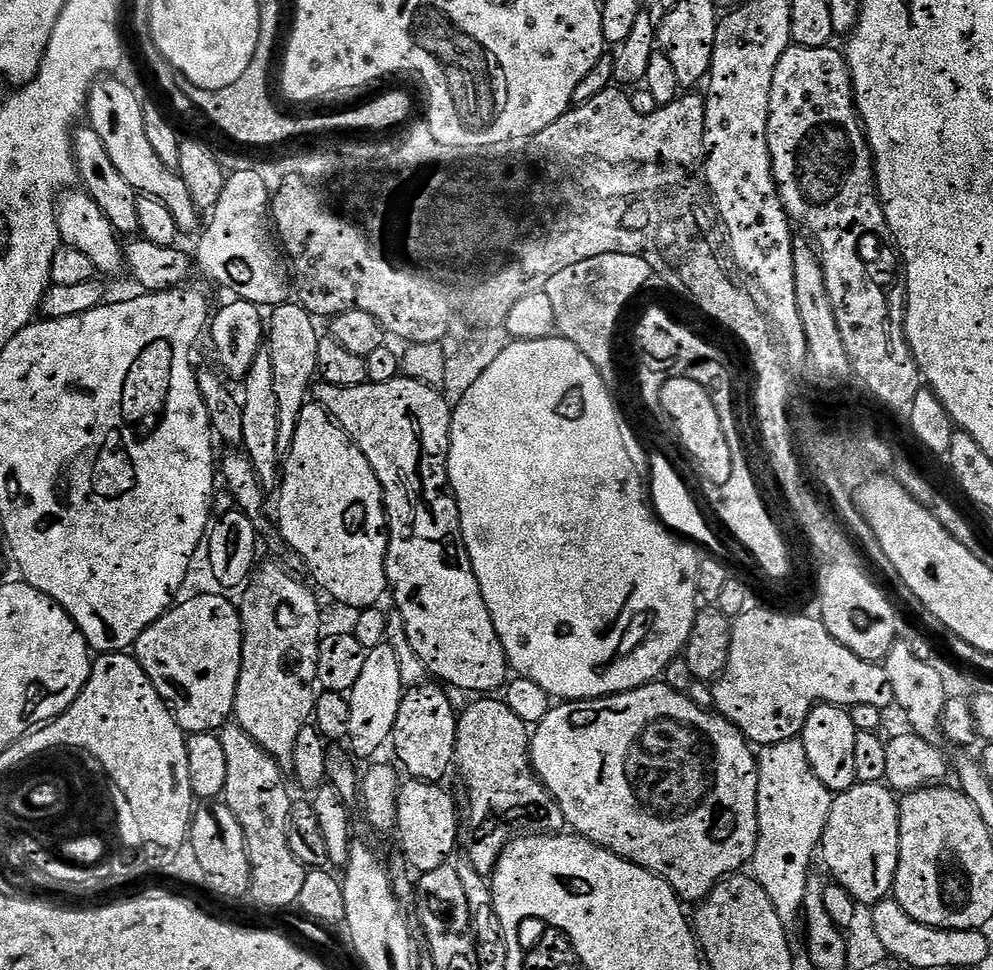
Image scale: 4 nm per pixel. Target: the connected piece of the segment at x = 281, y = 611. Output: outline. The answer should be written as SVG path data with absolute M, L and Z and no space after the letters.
M263 564L253 571L243 585L244 597L238 600L244 641L232 711L235 723L246 730L246 734L250 734L250 738L254 738L254 742L266 750L266 754L274 757L277 764L288 766L292 762L298 730L306 727L314 716L316 696L312 688L316 684L316 663L322 639L320 608L316 605L317 593L311 587L308 589L302 581L295 580L280 564Z

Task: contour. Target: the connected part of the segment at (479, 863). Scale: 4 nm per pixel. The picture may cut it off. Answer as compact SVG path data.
M476 698L465 712L459 713L456 721L456 758L455 767L460 767L464 779L464 792L468 795L468 813L463 813L462 827L458 840L463 855L478 870L478 874L491 877L496 869L500 851L517 834L559 834L565 831L566 821L558 802L550 794L540 777L532 771L530 755L530 728L510 710L510 706L500 698Z

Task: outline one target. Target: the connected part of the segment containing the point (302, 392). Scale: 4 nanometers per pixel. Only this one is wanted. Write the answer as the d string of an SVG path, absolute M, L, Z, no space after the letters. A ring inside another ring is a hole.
M299 302L277 304L271 309L271 312L272 317L269 315L266 320L266 351L270 354L270 362L274 366L274 395L278 397L278 422L280 423L278 426L278 450L282 454L286 454L292 445L298 414L302 414L304 405L310 396L310 389L314 384L314 377L317 375L318 342L322 332L321 329L316 329L317 321L312 313L306 311Z

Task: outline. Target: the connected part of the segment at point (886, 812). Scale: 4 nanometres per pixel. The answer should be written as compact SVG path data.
M858 782L832 801L822 841L823 867L857 905L871 906L885 899L892 891L898 870L899 837L900 805L892 789L883 783Z

